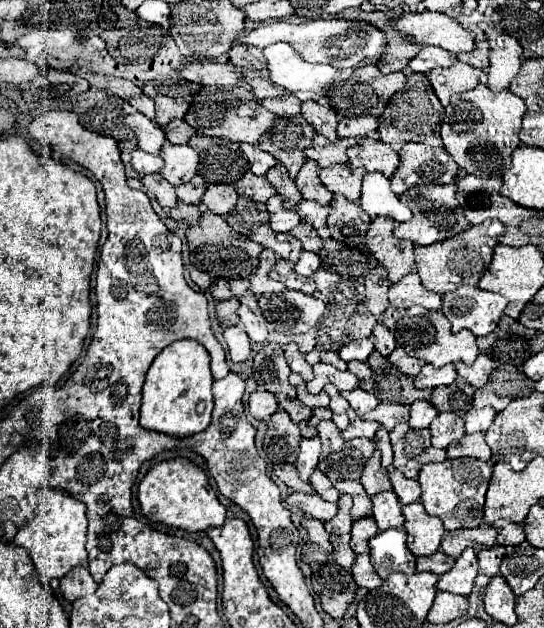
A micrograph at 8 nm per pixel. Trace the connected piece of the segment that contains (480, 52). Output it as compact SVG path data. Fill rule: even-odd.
M482 38L482 40L476 40L474 44L476 44L476 48L474 48L472 52L458 54L456 58L458 58L460 62L466 62L466 64L474 66L474 68L486 70L486 68L488 68L488 40Z

